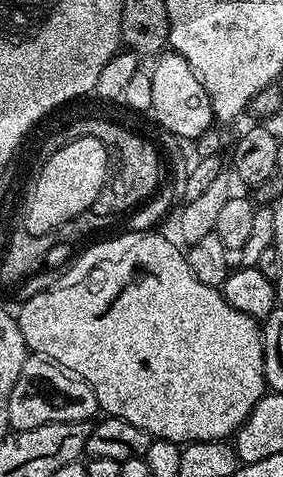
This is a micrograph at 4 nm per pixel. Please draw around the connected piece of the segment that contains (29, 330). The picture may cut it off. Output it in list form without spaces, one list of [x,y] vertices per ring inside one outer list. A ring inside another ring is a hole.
[[[130,230],[119,238],[110,238],[107,242],[95,241],[94,254],[86,249],[77,255],[82,266],[62,282],[62,290],[47,291],[39,289],[39,294],[33,296],[16,310],[18,327],[26,341],[26,349],[31,355],[47,358],[49,362],[56,363],[62,369],[75,374],[80,380],[92,388],[98,401],[99,411],[105,412],[109,417],[128,420],[128,424],[136,424],[136,428],[144,428],[154,438],[172,440],[179,444],[188,442],[216,442],[226,440],[237,432],[244,420],[256,408],[256,404],[267,393],[266,377],[264,376],[264,344],[262,343],[262,328],[259,319],[248,316],[244,312],[236,312],[224,300],[221,289],[217,286],[200,284],[196,276],[192,276],[192,268],[188,268],[183,247],[168,244],[168,240],[161,232],[148,230]]]

